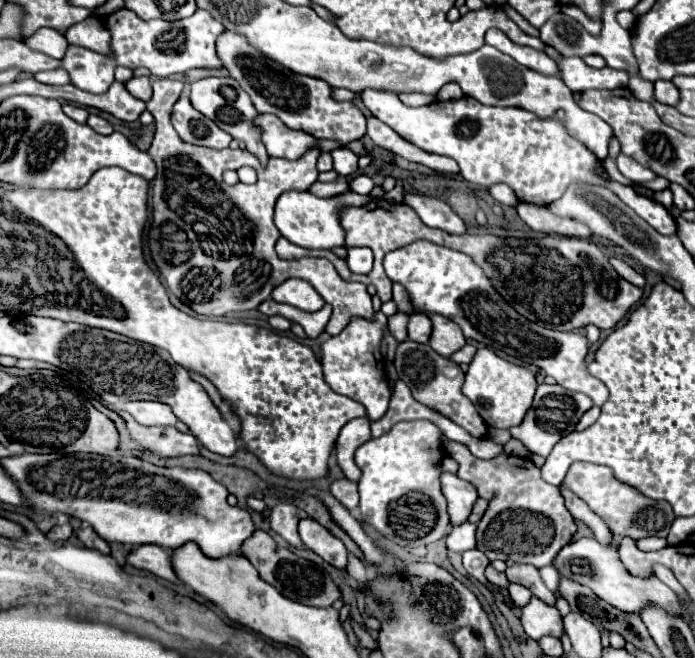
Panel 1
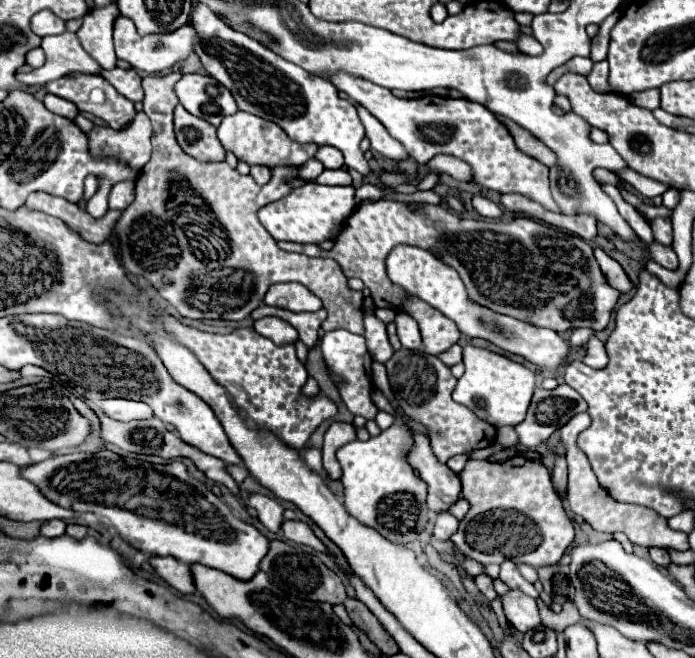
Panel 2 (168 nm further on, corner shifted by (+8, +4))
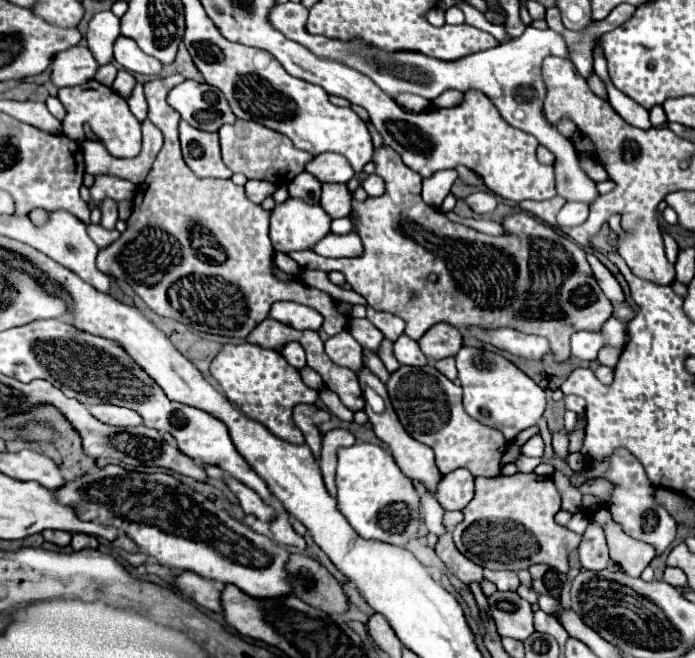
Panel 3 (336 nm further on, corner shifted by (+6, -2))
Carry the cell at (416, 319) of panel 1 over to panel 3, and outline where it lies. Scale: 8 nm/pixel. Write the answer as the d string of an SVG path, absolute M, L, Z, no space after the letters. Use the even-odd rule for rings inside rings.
M400 335L394 343L394 355L400 361L400 365L426 365L428 359L426 355L420 351L418 343L414 339L410 339L408 335Z

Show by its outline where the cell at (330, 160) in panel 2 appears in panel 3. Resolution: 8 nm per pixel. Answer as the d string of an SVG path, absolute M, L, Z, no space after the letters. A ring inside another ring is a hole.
M322 153L316 155L308 165L306 171L312 173L320 183L348 183L354 177L350 163L338 153Z

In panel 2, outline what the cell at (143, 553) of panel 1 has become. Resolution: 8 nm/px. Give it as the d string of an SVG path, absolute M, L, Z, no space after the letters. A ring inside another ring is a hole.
M150 557L150 565L156 569L156 573L174 589L178 589L182 595L196 593L194 581L192 581L192 567L174 559L174 557Z

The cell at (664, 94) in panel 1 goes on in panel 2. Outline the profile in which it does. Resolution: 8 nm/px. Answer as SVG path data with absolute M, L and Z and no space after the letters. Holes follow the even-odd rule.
M646 89L644 93L632 93L630 101L638 107L654 111L654 109L660 107L660 91L658 89Z

